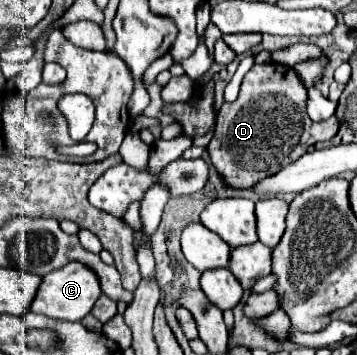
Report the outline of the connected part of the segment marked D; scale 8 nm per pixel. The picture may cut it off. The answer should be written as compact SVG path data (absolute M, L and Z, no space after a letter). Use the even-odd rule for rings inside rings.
M266 62L256 64L242 80L240 94L232 104L222 104L216 116L216 132L214 138L208 144L208 154L214 164L214 168L224 176L226 184L232 188L248 188L258 184L260 180L274 176L284 166L292 164L300 156L308 152L310 146L314 146L318 140L332 140L340 128L340 122L336 116L328 118L326 122L312 122L306 114L306 86L298 78L296 70L284 64Z

